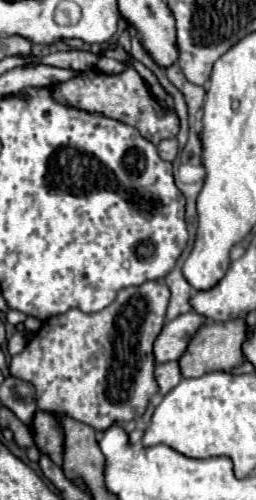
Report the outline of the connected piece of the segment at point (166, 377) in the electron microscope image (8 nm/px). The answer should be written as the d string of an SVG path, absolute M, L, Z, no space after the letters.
M172 360L168 364L158 364L156 366L156 380L160 384L160 392L162 394L168 394L174 386L178 386L178 382L182 380L182 372L180 372L178 360Z

